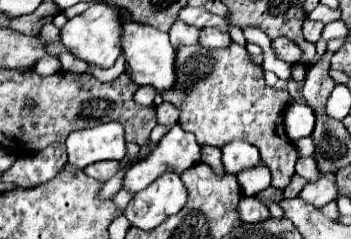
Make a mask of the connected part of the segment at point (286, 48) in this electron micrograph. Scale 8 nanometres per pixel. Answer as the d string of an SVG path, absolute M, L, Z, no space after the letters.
M278 38L272 42L272 48L278 52L278 56L286 62L298 62L302 58L302 50L298 48L298 44L294 44L290 38Z

